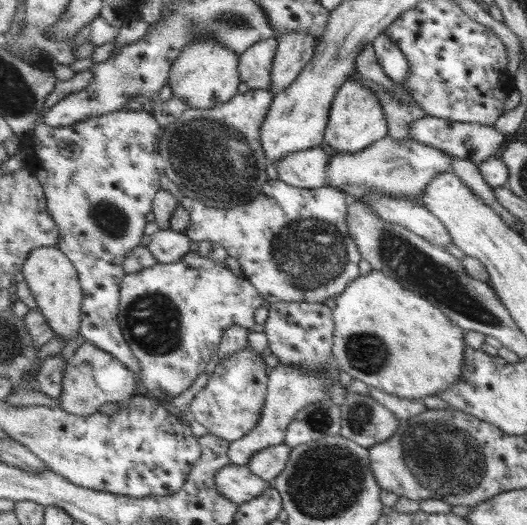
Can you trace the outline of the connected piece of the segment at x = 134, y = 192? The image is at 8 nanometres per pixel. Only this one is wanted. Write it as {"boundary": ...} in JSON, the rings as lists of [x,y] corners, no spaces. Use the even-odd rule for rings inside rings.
{"boundary":[[[128,111],[101,114],[76,125],[53,127],[40,122],[23,138],[25,164],[45,189],[50,214],[61,230],[59,248],[77,267],[85,300],[82,305],[81,335],[98,348],[113,354],[119,362],[134,371],[139,387],[141,364],[125,339],[118,315],[121,309],[121,282],[127,275],[124,260],[142,244],[148,226],[146,216],[153,212],[154,199],[162,184],[154,160],[160,123],[150,111]]]}

